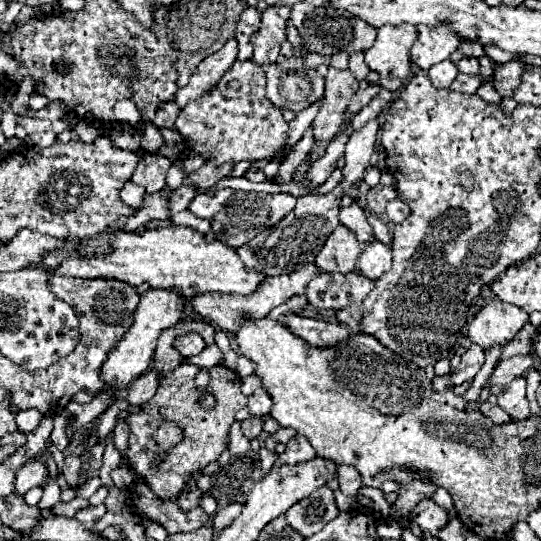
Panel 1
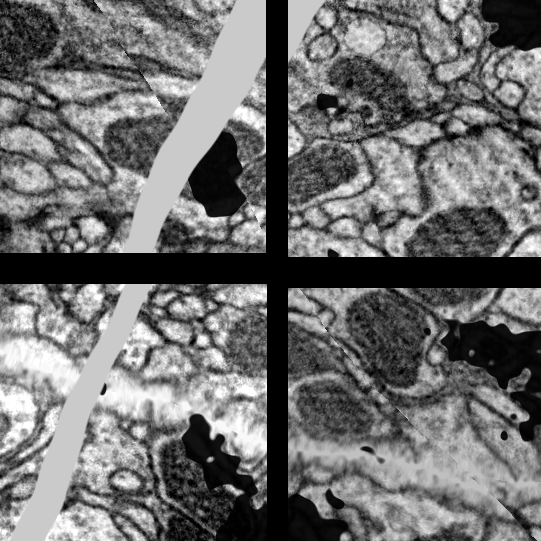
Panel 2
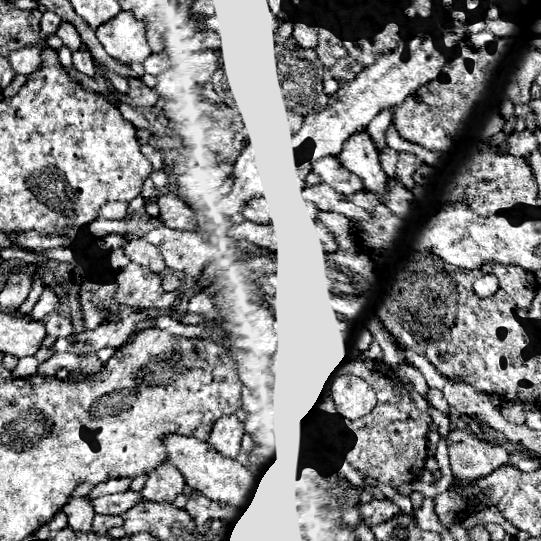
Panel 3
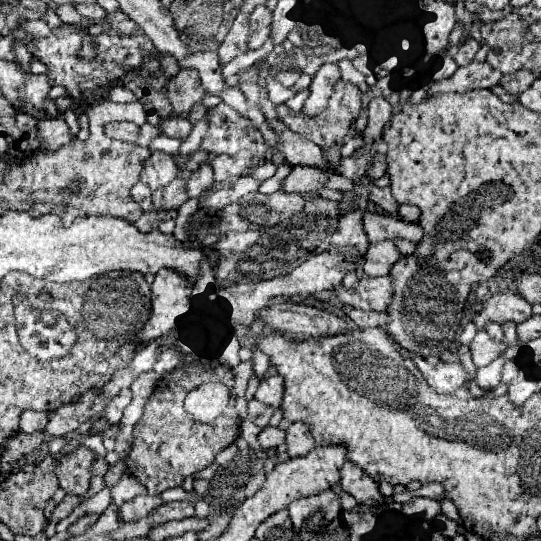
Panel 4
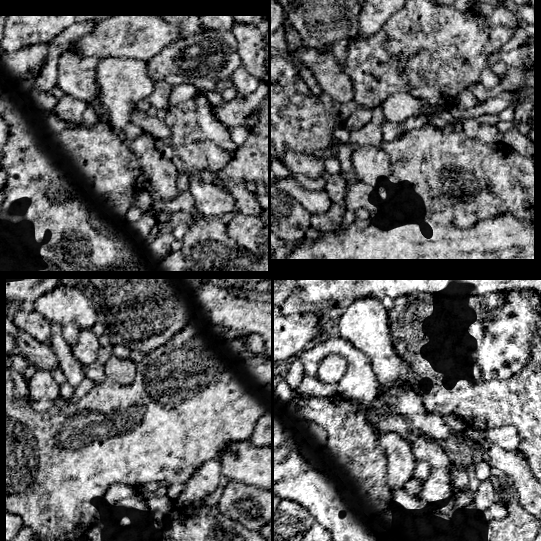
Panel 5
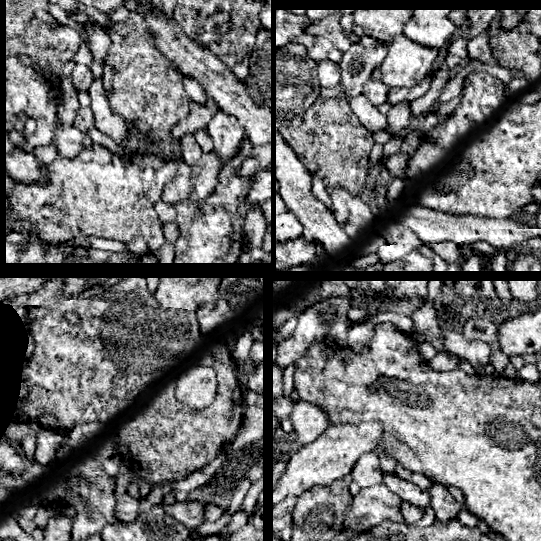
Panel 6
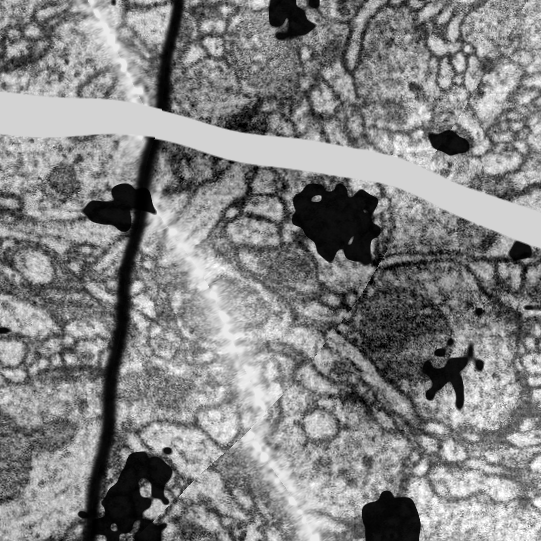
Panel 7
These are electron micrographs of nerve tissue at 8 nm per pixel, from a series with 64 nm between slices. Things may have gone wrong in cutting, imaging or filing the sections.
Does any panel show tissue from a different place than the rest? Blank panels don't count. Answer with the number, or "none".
2

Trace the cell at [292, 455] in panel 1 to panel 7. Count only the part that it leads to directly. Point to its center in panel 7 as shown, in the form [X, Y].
[220, 422]

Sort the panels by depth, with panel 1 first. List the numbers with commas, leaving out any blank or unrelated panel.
1, 5, 4, 3, 6, 7

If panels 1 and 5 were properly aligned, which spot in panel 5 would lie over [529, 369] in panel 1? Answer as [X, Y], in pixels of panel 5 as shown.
[32, 363]

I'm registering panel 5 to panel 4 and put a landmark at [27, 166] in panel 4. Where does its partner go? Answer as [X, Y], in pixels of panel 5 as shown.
[500, 159]

